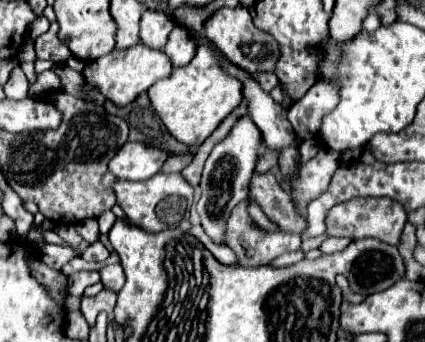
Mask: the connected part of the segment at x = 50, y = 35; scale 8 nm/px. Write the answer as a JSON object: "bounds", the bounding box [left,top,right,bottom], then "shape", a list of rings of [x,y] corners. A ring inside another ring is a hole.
{"bounds":[34,23,72,63],"shape":[[[52,23],[52,27],[36,39],[36,43],[34,43],[36,59],[48,59],[52,63],[64,63],[72,55],[68,51],[68,47],[56,39],[56,31],[58,31],[58,23]]]}

